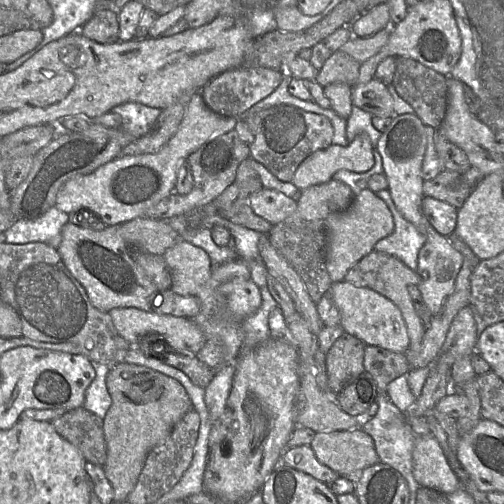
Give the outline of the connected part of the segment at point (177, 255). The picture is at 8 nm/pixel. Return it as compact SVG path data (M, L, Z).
M180 239L163 255L171 273L170 290L182 296L196 296L211 275L211 260L202 249Z

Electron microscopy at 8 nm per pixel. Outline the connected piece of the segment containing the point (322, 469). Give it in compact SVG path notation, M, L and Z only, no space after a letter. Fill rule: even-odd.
M301 445L284 448L280 458L282 462L305 472L324 483L329 483L337 479L340 474L328 466L322 464L316 457L310 445Z

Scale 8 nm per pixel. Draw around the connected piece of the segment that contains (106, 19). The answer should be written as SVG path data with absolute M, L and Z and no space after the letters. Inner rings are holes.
M112 6L97 9L94 16L79 29L79 32L100 44L113 44L119 41L118 10Z

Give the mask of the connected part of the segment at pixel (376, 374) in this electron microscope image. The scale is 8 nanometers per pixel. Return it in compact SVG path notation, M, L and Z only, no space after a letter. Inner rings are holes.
M365 345L364 370L376 381L378 392L387 394L388 384L410 371L405 353L398 353L375 345Z

